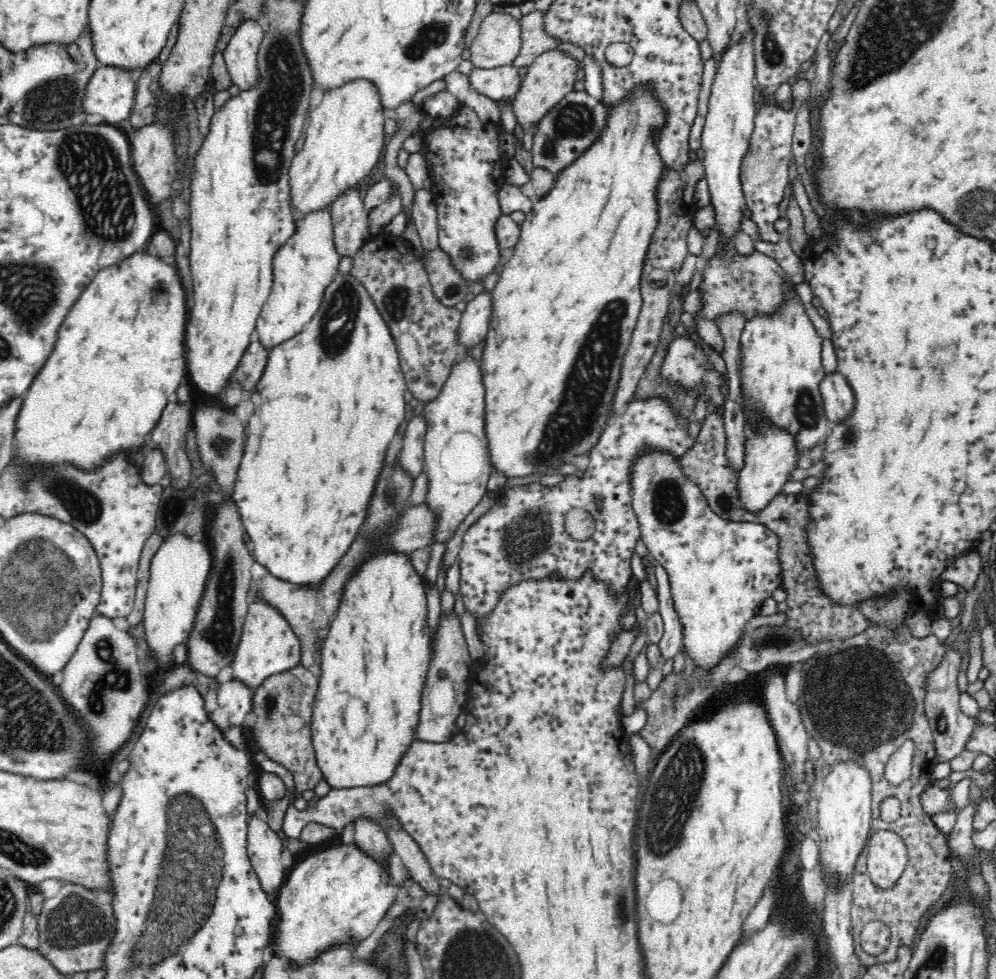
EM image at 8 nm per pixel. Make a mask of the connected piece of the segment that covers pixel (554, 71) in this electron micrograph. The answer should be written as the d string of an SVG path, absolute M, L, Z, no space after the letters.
M552 49L543 52L529 64L522 80L522 88L512 100L514 113L518 117L518 125L523 130L536 129L537 122L544 116L548 109L560 102L569 92L574 90L576 84L576 72L580 70L580 61L574 56L566 54L564 50Z

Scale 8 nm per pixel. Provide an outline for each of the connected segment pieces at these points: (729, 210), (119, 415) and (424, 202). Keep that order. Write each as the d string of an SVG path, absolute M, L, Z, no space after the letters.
M744 24L746 30L742 30L742 38L736 44L730 43L717 57L717 71L711 86L711 94L708 100L708 111L705 124L701 132L700 151L703 151L703 167L705 178L708 183L708 192L710 192L710 203L713 208L713 218L716 221L713 228L718 232L718 244L720 250L717 250L717 256L721 262L730 262L739 254L736 251L736 242L734 238L742 232L742 220L746 214L746 197L744 197L744 189L742 189L742 164L744 158L750 154L752 148L752 134L754 134L754 126L756 124L756 102L754 102L755 79L755 54L754 54L754 29L750 25Z
M148 247L124 258L120 264L110 266L108 270L100 270L96 278L84 288L76 304L72 306L68 318L60 326L58 342L56 348L50 356L50 360L44 364L38 376L36 376L32 386L28 388L24 395L24 404L16 420L16 436L14 442L14 457L20 459L24 465L35 465L36 463L61 463L70 461L78 467L84 469L93 469L99 465L108 455L118 451L126 451L134 458L138 458L141 446L144 444L144 437L150 434L153 426L160 418L161 412L165 409L167 403L174 397L180 382L187 378L187 351L186 351L186 328L188 322L188 304L186 304L186 290L178 275L176 263L168 263L157 254L154 254Z
M418 188L411 202L411 228L416 230L425 250L439 247L438 211L432 188Z

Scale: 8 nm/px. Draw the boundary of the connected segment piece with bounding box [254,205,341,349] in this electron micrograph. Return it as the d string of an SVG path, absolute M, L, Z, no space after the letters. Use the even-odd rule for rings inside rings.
M331 205L294 216L294 232L276 250L272 260L273 286L257 318L254 330L256 340L270 349L292 338L312 320L318 310L322 295L339 270L341 255L335 243Z

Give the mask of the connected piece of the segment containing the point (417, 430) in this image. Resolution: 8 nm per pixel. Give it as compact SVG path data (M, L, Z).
M420 413L408 422L404 432L403 444L398 460L404 469L410 471L415 478L425 468L424 464L424 440L428 428L428 421L424 413Z

